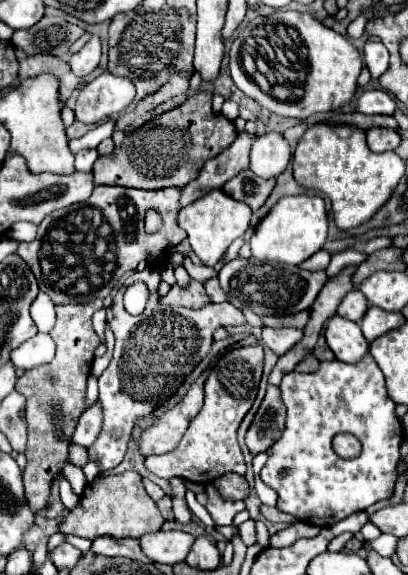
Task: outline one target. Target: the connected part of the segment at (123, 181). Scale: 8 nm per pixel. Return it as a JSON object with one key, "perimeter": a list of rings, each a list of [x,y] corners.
{"perimeter":[[[194,92],[180,106],[126,134],[122,146],[112,154],[100,156],[92,170],[94,184],[114,184],[140,190],[160,190],[170,186],[182,188],[198,176],[206,160],[228,148],[236,134],[234,122],[212,110],[212,92]]]}

